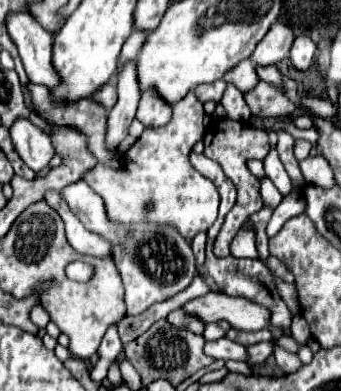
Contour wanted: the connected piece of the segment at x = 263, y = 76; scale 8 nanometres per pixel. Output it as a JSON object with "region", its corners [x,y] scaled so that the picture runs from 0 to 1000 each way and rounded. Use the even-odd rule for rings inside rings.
{"region":[[[757,169],[751,184],[757,184],[762,205],[774,205],[774,210],[792,210],[809,220],[821,220],[821,210],[827,210],[827,189],[815,184],[809,169]]]}

